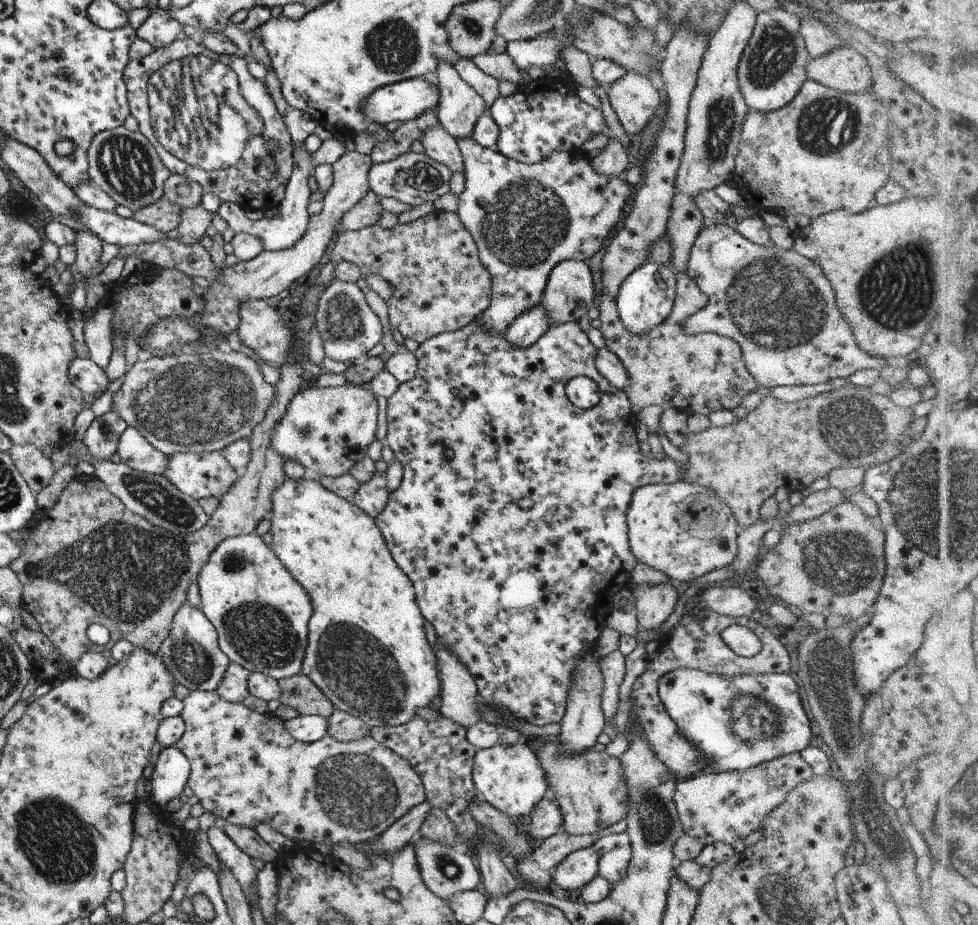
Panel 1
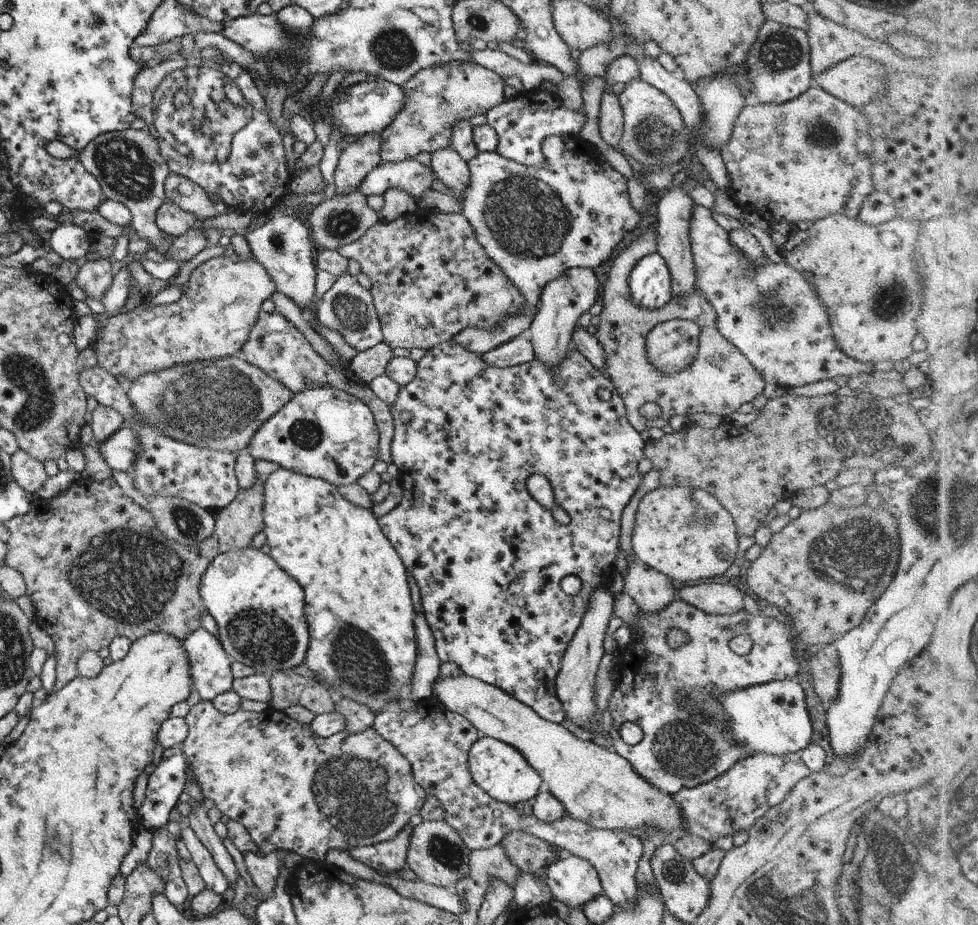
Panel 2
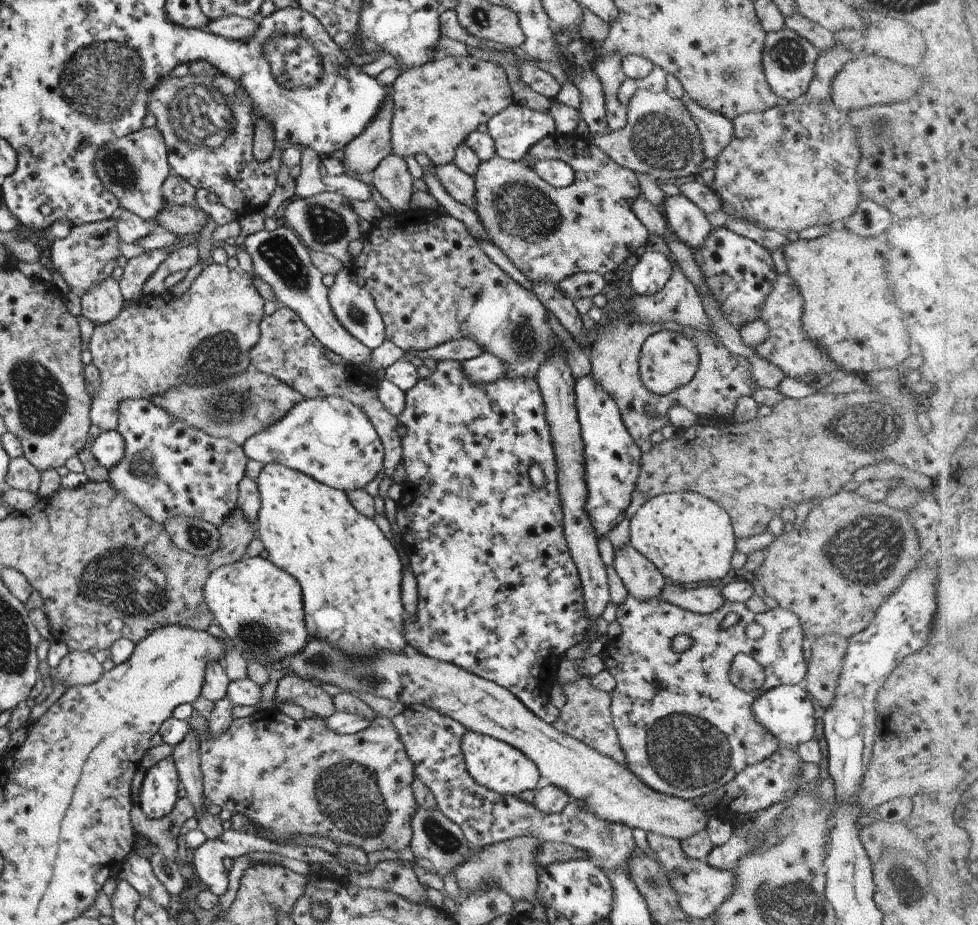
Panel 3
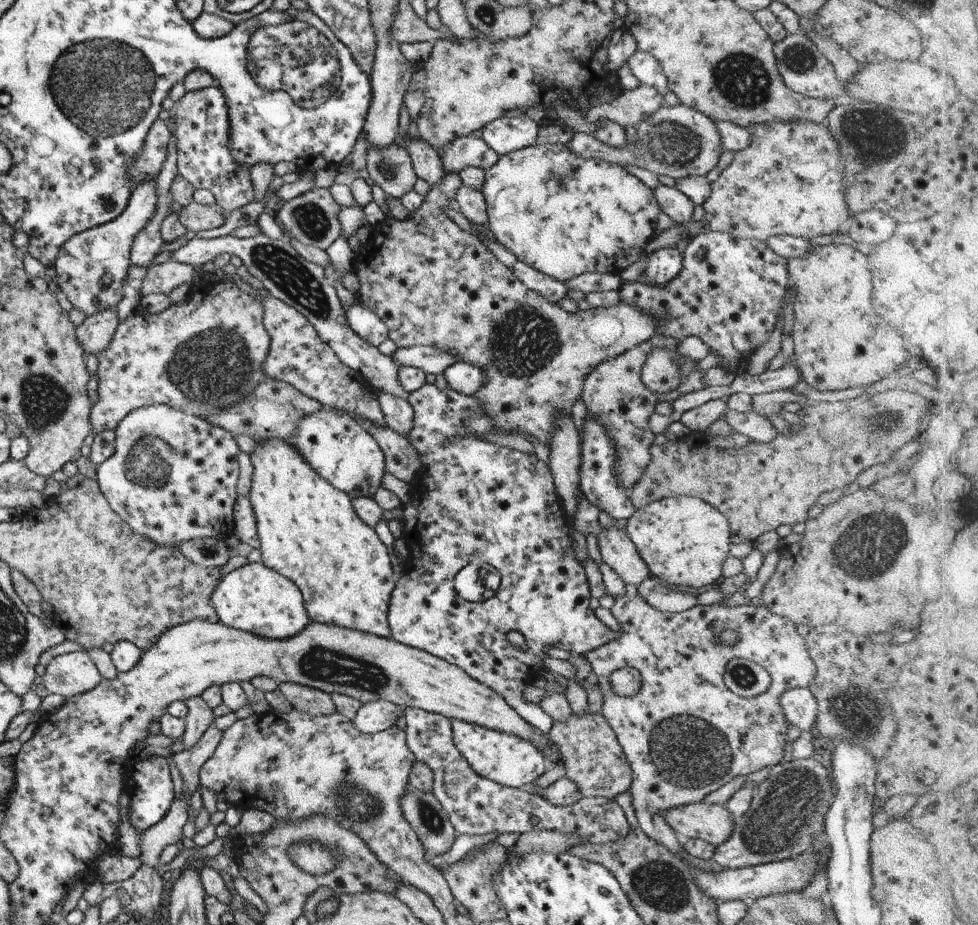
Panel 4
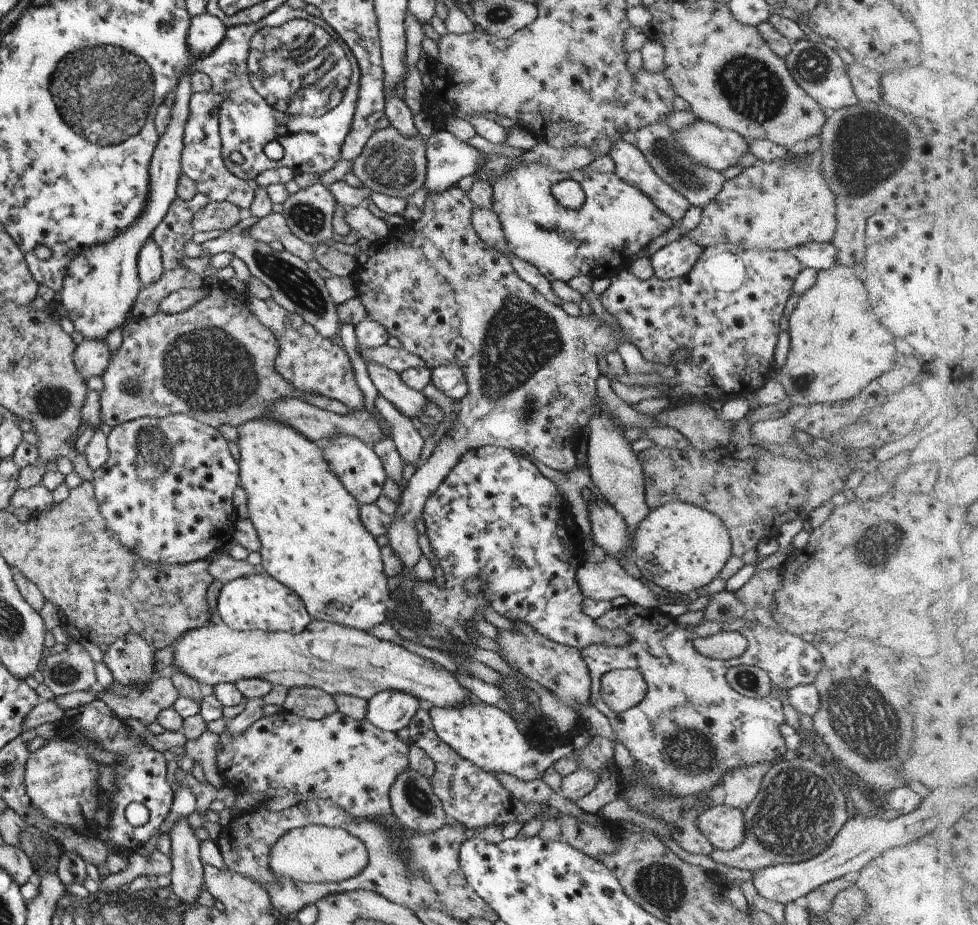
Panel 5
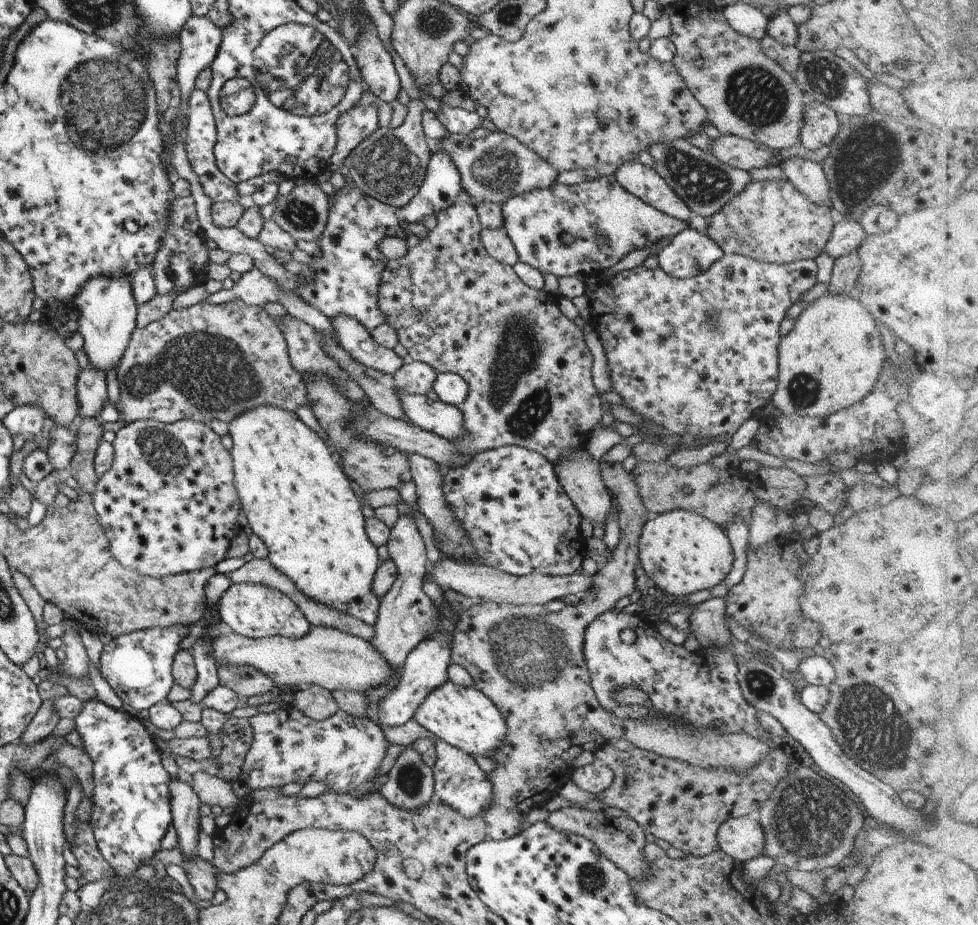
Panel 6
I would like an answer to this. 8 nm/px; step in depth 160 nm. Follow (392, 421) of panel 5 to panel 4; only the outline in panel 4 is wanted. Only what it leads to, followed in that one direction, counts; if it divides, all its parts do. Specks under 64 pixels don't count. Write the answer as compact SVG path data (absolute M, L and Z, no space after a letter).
M377 393L377 401L385 420L385 427L397 435L406 436L413 421L413 412L407 400L391 394Z

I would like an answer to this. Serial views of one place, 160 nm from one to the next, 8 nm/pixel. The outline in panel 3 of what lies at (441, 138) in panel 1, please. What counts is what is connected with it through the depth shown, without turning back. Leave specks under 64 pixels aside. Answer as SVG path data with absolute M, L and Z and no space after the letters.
M452 162L446 165L434 166L434 173L440 185L449 193L449 196L459 204L473 209L475 206L475 187L473 177L466 175Z

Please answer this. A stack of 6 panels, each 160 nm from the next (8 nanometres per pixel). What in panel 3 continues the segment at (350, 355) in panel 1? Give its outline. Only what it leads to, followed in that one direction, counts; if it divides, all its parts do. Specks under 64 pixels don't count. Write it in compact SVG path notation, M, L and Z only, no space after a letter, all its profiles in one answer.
M342 268L334 275L334 281L328 288L328 303L338 323L367 348L377 348L386 338L380 313L374 305L371 295L355 283L355 276L349 268Z

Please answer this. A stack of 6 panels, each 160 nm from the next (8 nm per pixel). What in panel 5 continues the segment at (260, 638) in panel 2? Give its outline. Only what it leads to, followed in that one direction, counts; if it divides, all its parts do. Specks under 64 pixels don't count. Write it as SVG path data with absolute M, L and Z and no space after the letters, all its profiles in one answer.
M257 572L222 584L216 599L218 621L235 631L287 631L300 633L309 624L310 616L299 597L265 572Z

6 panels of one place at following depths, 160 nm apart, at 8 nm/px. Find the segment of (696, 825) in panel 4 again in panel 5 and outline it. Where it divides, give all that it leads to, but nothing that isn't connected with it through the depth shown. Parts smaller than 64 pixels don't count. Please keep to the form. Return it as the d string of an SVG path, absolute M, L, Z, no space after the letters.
M715 805L696 816L698 829L715 849L733 850L744 839L744 814L742 810L727 805Z

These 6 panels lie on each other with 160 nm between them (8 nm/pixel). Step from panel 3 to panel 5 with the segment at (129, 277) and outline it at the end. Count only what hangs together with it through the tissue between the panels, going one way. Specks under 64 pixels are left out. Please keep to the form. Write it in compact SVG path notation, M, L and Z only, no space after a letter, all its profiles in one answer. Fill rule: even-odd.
M231 230L223 231L217 238L205 241L199 246L206 252L206 256L229 252L233 257L239 258L247 266L250 276L269 288L270 298L281 308L299 314L307 324L329 340L333 335L338 335L341 324L334 309L335 304L327 293L323 279L319 277L317 271L307 268L304 260L289 254L285 249L281 252L273 251L264 242L253 240L244 232L235 234ZM365 363L365 365L368 377L378 394L388 400L388 403L403 416L411 419L412 422L417 422L418 416L428 402L422 391L409 388L396 372L388 368L373 363Z

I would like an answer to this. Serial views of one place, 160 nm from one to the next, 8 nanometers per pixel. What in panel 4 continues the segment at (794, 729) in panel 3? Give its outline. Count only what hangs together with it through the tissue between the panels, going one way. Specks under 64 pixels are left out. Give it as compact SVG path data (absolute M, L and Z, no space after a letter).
M796 687L785 690L779 696L779 708L787 724L800 729L802 736L809 736L809 730L814 726L817 708L815 698L807 687Z

